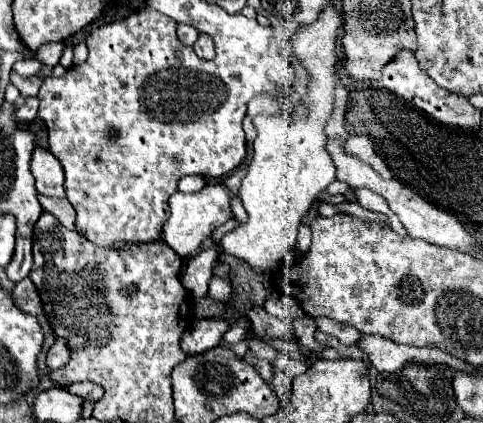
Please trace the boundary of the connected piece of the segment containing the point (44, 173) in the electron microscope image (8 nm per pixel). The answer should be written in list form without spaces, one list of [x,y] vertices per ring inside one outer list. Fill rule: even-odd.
[[[45,148],[33,150],[31,172],[35,176],[35,188],[37,188],[39,194],[53,196],[53,198],[65,198],[61,164]]]

